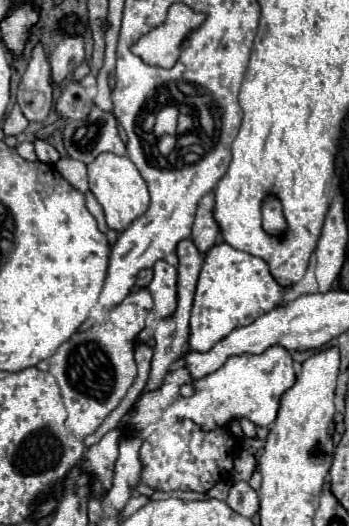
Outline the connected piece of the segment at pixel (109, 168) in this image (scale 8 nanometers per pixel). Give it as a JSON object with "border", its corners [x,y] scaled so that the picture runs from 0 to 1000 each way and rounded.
{"border":[[[292,291],[281,295],[258,314],[252,314],[252,344],[258,344],[258,363],[281,378],[281,386],[298,397],[304,424],[327,439],[361,435],[384,416],[407,413],[430,390],[430,367],[424,356],[384,317],[384,310],[361,295],[327,295],[327,291]]]}

